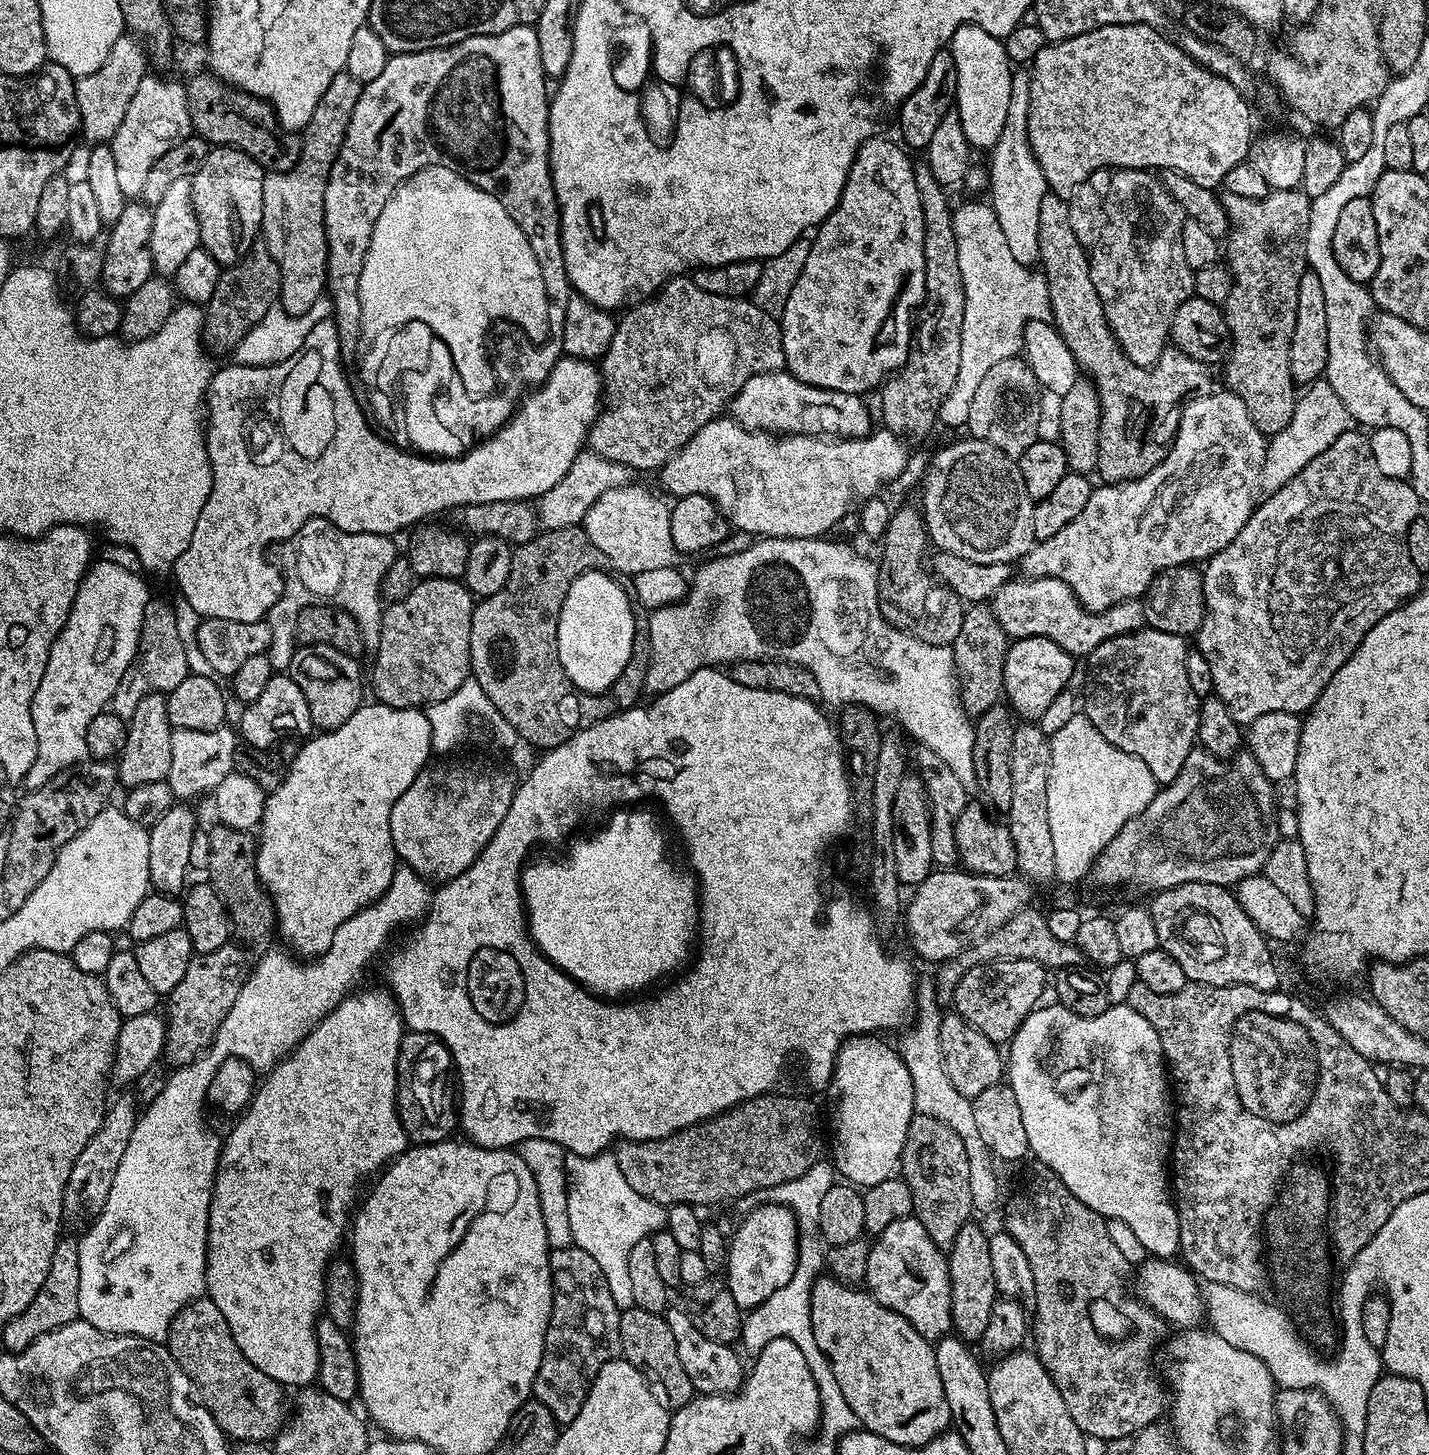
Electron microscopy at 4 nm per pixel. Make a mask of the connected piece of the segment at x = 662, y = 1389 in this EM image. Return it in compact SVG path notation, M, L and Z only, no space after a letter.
M635 1306L625 1308L620 1314L620 1351L623 1359L631 1362L644 1375L648 1389L662 1402L662 1406L675 1410L686 1406L697 1395L696 1388L686 1375L678 1358L678 1346L670 1331L667 1319L659 1312L642 1310Z

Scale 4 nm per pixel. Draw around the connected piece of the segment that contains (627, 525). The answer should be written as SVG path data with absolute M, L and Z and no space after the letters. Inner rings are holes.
M631 483L606 490L587 511L582 527L617 573L635 576L680 564L682 554L676 550L671 537L671 512L667 501L665 503L644 487Z

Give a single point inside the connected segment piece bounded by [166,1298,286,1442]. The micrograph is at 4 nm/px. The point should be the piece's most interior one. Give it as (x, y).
(248, 1405)

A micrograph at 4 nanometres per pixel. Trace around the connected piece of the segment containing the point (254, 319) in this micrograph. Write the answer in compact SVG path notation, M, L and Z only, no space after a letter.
M263 242L253 243L252 249L246 253L243 260L237 264L227 265L221 271L218 278L218 286L214 286L214 294L210 294L208 303L204 308L204 342L209 353L231 353L250 334L250 330L256 324L260 324L266 318L270 309L277 307L280 298L280 275L278 274L278 262L270 258L270 250Z

